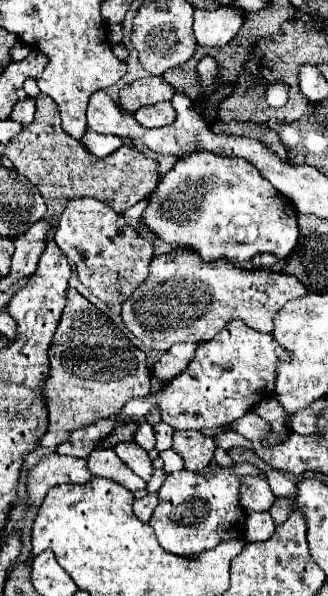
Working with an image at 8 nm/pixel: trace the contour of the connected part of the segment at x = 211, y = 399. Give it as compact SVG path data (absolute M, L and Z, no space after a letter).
M231 321L219 337L197 347L187 369L171 379L165 389L141 399L131 399L115 415L77 429L65 443L57 445L57 453L87 459L99 441L103 441L103 437L107 437L117 425L131 417L145 417L153 409L159 409L161 419L173 429L219 429L229 425L251 411L259 401L273 397L271 383L277 379L277 365L289 359L289 351L283 349L271 333L259 333L243 325L243 321Z

